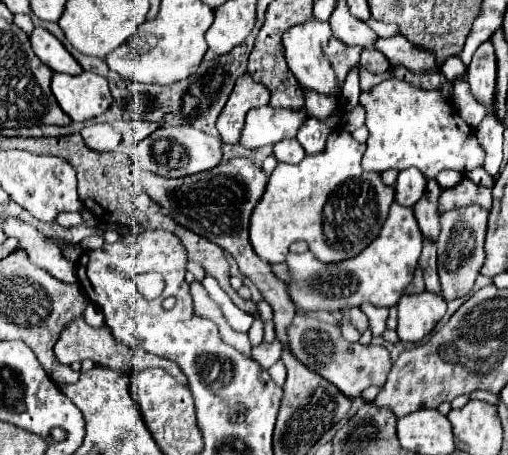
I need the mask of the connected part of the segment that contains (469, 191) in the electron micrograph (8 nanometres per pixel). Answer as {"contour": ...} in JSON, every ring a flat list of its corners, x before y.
{"contour":[[463,178,457,186,443,190,443,194,439,198,439,212,447,212,453,208,471,206,471,204,491,210,491,188,477,186,469,178]]}

